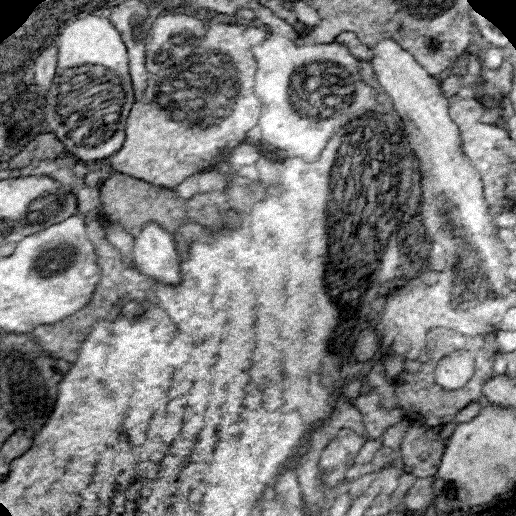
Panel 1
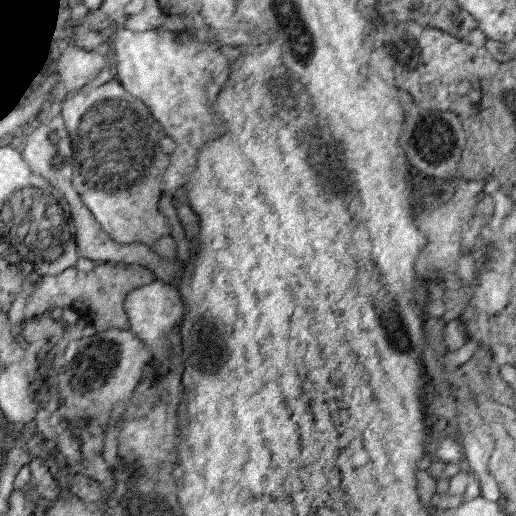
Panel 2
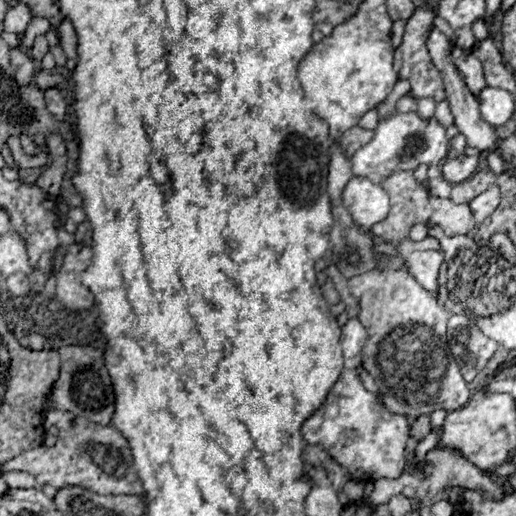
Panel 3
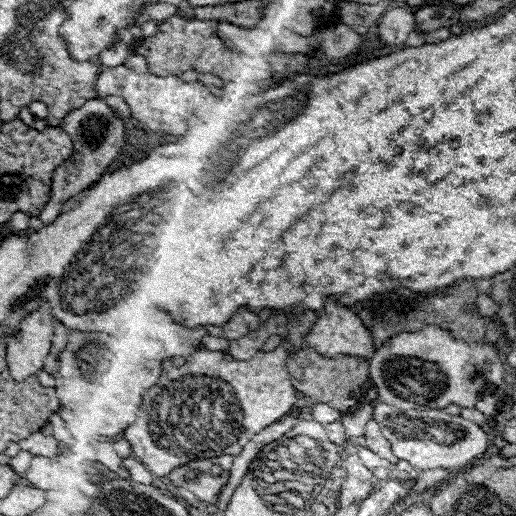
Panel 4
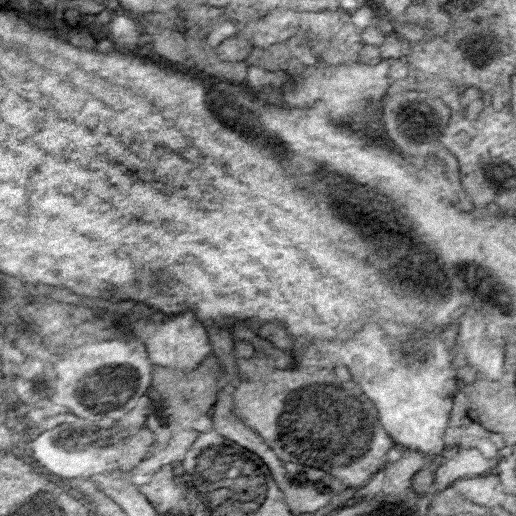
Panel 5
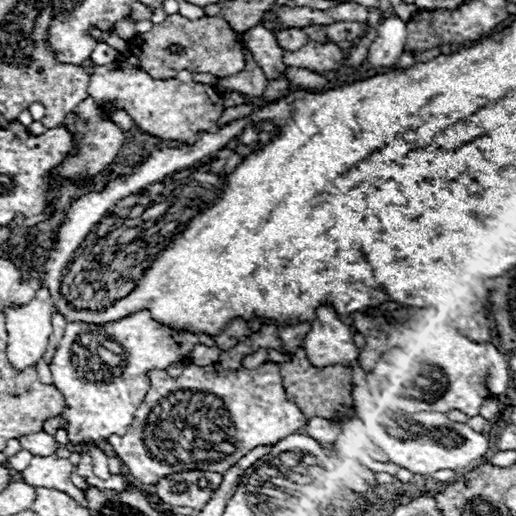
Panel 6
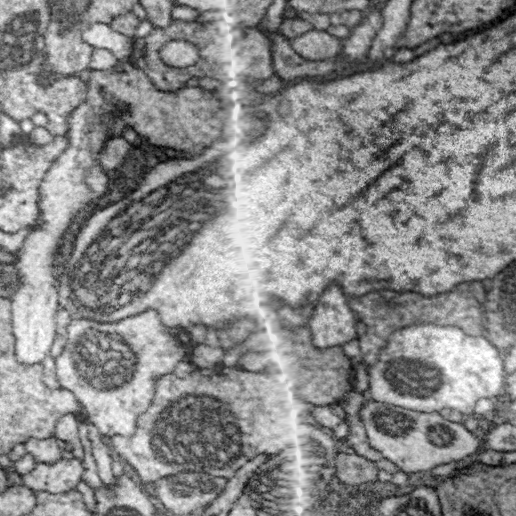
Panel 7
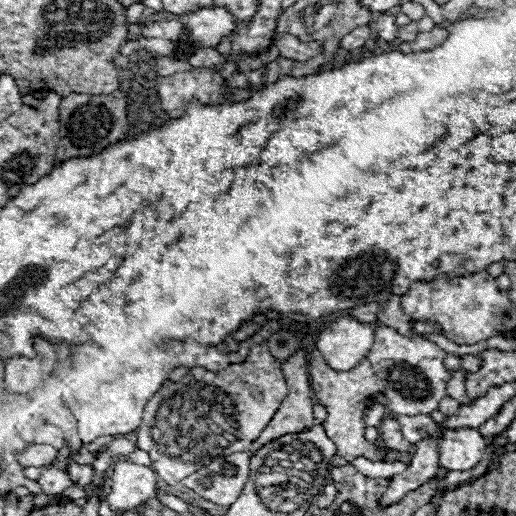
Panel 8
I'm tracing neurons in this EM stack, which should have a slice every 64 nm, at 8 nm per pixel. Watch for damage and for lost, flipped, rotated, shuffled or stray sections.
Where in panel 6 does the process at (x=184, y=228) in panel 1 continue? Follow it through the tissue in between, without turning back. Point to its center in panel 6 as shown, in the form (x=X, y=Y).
(x=293, y=336)

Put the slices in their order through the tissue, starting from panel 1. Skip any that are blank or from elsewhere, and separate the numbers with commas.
1, 7, 6, 4, 5, 2, 8, 3

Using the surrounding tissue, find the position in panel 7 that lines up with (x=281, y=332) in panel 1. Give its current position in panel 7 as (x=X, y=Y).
(x=286, y=177)

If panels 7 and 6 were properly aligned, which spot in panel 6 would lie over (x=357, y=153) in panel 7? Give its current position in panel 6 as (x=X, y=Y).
(x=354, y=167)

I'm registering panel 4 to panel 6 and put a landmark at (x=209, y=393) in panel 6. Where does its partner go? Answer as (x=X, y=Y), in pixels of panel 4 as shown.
(x=217, y=380)

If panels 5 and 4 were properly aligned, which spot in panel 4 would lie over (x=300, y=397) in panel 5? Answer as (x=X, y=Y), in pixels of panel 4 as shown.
(x=219, y=389)

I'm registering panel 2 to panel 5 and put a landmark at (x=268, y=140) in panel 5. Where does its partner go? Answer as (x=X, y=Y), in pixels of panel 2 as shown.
(x=375, y=279)

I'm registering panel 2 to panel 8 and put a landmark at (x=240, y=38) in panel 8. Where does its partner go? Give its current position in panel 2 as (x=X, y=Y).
(x=479, y=308)

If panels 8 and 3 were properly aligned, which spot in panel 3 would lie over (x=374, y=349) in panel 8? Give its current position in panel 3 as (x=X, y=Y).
(x=375, y=171)

